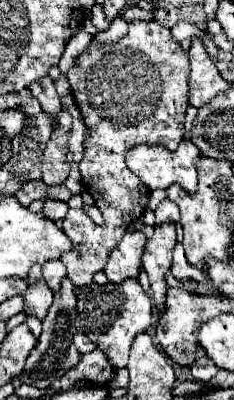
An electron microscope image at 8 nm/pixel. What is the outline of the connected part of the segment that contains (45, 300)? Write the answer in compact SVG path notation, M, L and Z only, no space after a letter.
M40 279L34 285L28 285L28 289L22 293L22 299L28 315L36 315L38 319L44 319L52 305L52 289L46 285L44 279Z

